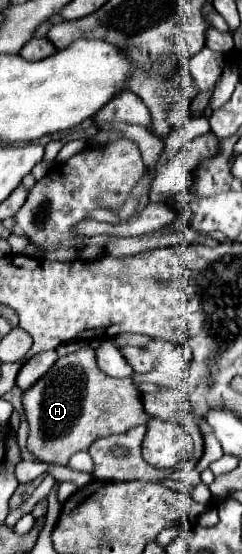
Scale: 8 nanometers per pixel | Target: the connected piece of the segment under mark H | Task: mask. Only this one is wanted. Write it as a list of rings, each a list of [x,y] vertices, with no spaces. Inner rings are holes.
[[[85,345],[77,353],[71,353],[67,357],[59,357],[59,361],[35,383],[31,389],[23,393],[23,407],[25,415],[29,421],[29,451],[45,463],[53,465],[67,465],[67,459],[77,453],[77,451],[87,451],[91,443],[99,437],[107,435],[119,435],[131,425],[147,423],[147,435],[145,435],[145,461],[153,465],[155,457],[155,447],[165,449],[165,457],[171,457],[171,451],[177,451],[175,459],[185,459],[179,457],[179,451],[185,451],[191,455],[193,441],[191,437],[183,431],[179,423],[163,423],[163,421],[153,421],[147,417],[143,411],[141,395],[133,383],[131,377],[125,379],[115,379],[105,375],[97,367],[95,359],[95,349]]]

